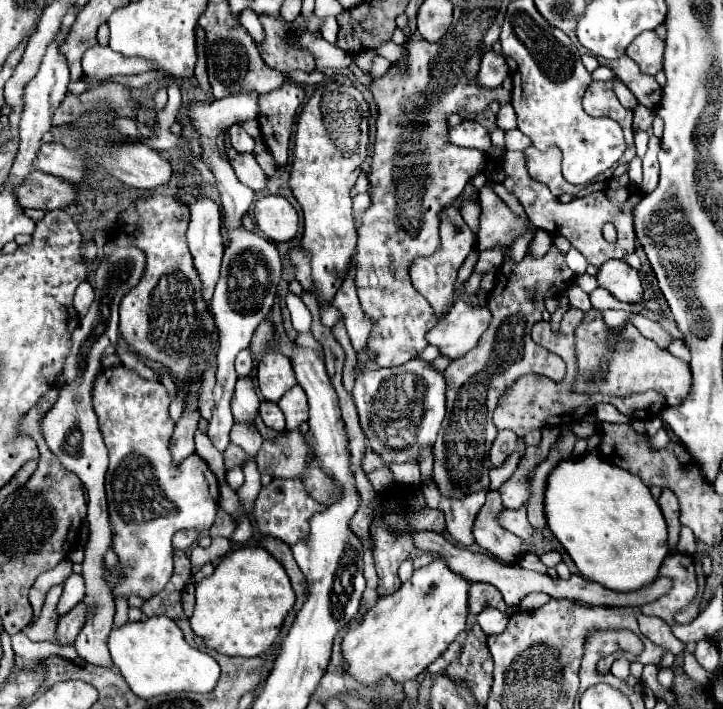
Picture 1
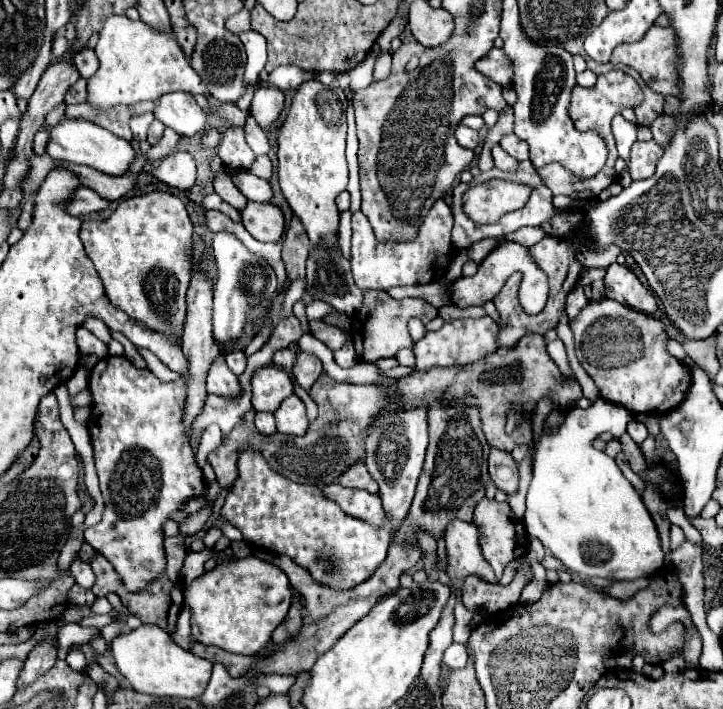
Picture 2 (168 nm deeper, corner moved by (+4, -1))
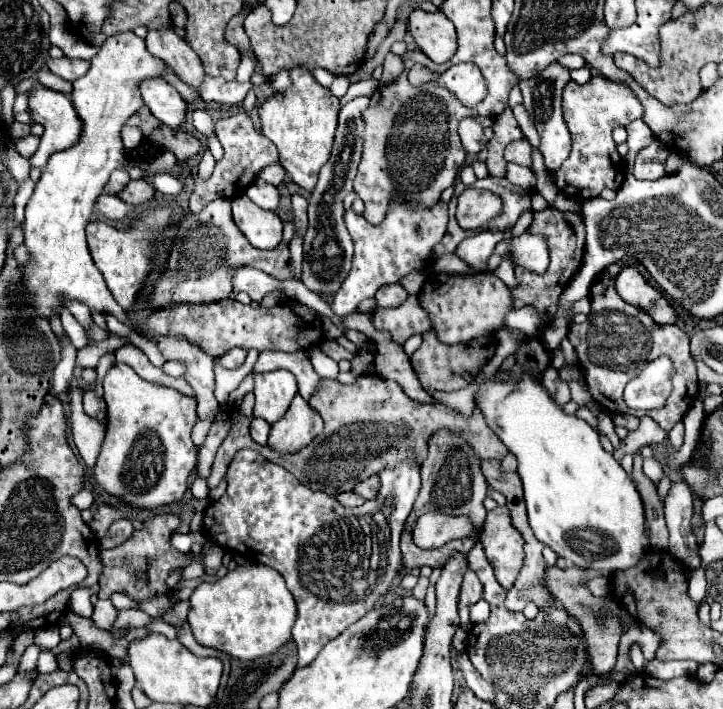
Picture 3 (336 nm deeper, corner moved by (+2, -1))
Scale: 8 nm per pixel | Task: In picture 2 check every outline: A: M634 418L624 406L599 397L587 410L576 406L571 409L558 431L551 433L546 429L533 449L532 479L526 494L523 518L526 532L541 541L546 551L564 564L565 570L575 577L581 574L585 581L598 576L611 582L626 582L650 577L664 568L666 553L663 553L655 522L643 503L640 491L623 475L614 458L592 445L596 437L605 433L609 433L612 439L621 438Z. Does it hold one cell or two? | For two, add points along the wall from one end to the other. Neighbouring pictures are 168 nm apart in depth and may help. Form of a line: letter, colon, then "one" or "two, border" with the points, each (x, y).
A: one

